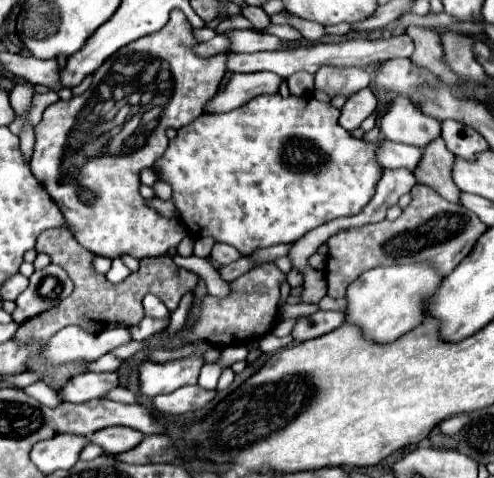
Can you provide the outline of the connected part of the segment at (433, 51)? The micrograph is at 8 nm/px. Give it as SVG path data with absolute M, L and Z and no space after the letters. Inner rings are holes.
M408 26L408 36L416 44L416 52L412 56L416 66L428 68L428 72L440 76L444 84L468 84L466 80L460 80L460 76L456 76L448 64L444 64L444 48L440 48L440 36L434 28Z

